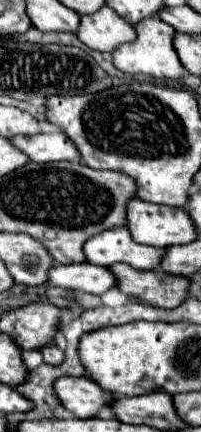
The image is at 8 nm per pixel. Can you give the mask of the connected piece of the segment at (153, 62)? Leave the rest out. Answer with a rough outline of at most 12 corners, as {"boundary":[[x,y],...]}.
{"boundary":[[159,18],[135,26],[137,42],[119,46],[125,74],[179,80],[185,68],[175,30]]}

